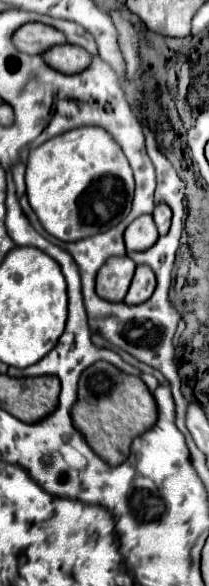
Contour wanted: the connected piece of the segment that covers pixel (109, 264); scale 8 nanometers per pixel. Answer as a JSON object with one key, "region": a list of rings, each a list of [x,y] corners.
{"region":[[[129,256],[109,258],[97,274],[97,294],[109,302],[123,302],[133,274],[135,262]]]}

